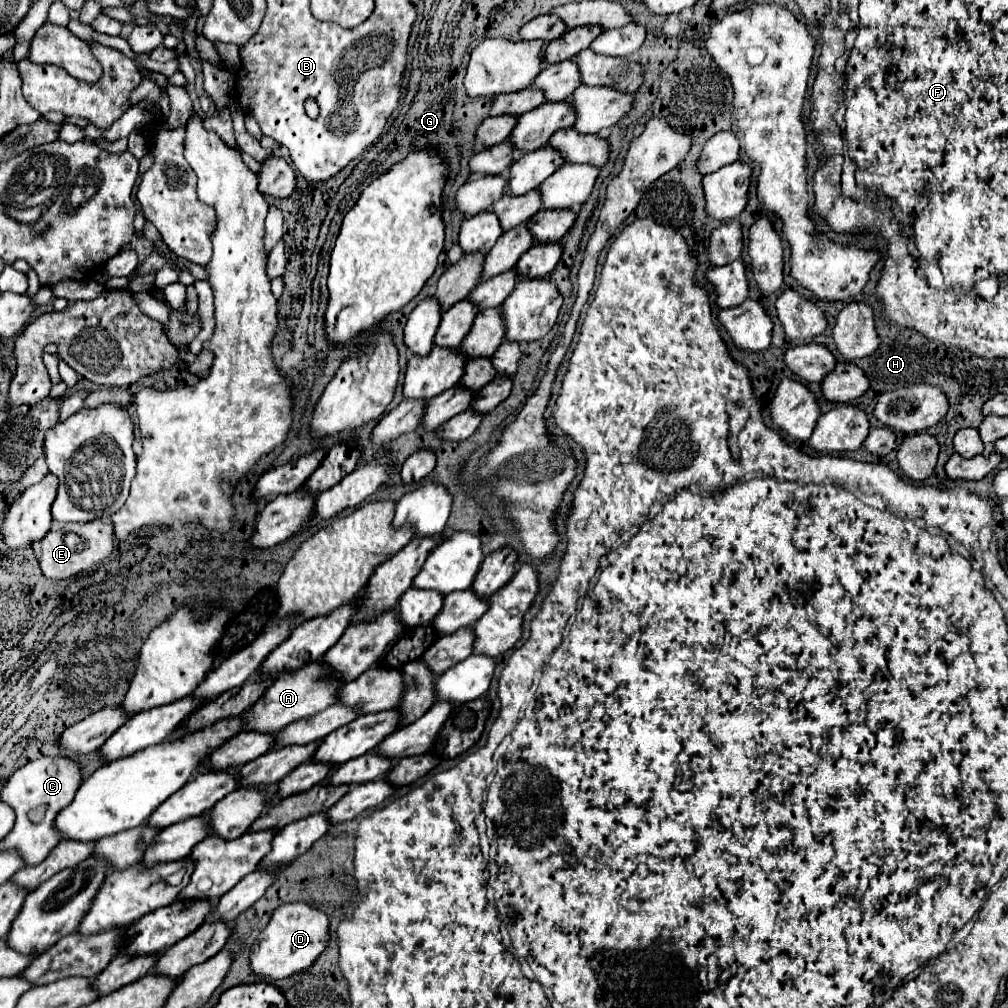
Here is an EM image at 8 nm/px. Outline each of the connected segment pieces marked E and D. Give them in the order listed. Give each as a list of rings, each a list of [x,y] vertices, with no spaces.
[[[97,518],[85,524],[79,524],[79,522],[65,524],[65,530],[49,530],[41,540],[39,564],[47,578],[63,580],[79,572],[97,568],[107,556],[111,556],[111,552],[113,552],[113,524],[109,518]]]
[[[303,902],[283,904],[279,906],[269,924],[263,928],[261,938],[251,946],[251,972],[257,978],[267,980],[283,980],[299,970],[305,970],[313,964],[313,960],[323,952],[329,940],[329,916],[321,910],[311,908]]]

